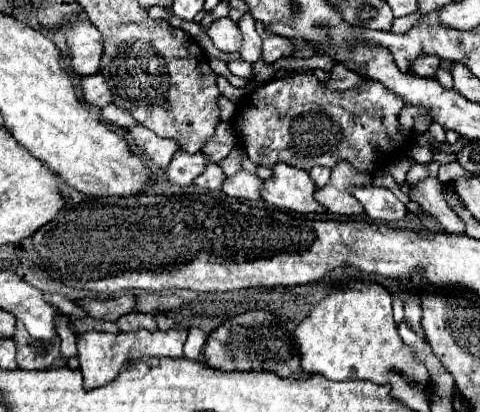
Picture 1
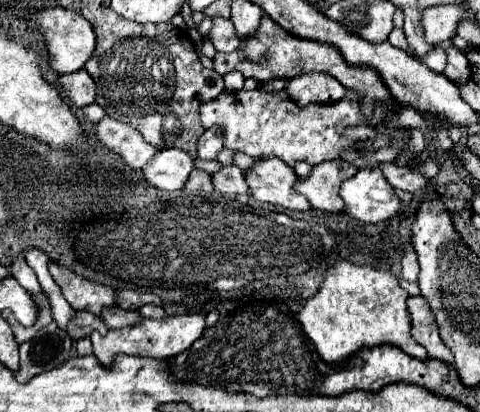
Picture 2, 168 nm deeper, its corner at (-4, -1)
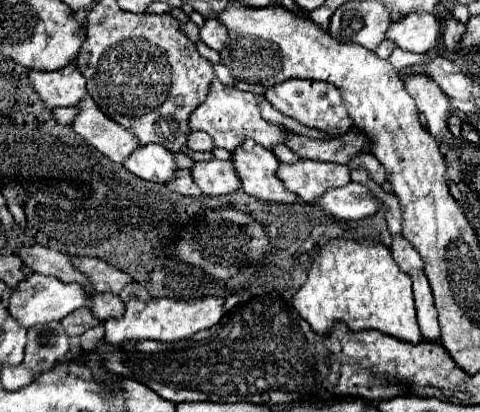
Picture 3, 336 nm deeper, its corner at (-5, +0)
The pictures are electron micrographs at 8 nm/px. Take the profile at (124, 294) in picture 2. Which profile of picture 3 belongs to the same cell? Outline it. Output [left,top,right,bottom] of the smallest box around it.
[73,258,131,294]

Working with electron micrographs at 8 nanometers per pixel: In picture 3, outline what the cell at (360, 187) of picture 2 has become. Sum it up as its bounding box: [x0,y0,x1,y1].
[317,182,383,220]

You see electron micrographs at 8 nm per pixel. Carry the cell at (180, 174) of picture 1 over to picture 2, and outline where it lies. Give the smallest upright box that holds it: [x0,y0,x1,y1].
[142,149,194,191]

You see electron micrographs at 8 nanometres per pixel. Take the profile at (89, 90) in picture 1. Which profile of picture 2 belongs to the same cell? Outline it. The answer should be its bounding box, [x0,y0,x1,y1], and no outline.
[58,69,94,107]

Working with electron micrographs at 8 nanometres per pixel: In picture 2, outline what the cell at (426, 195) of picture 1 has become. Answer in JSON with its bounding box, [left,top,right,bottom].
[378,161,430,193]

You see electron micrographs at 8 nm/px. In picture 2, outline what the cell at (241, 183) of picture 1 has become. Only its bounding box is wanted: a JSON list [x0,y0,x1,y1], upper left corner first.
[212,165,250,195]

